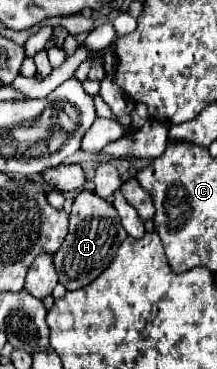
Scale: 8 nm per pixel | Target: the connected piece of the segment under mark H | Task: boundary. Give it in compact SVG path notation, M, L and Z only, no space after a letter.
M80 191L76 195L72 211L70 211L68 235L66 235L62 247L58 249L58 253L54 255L54 265L58 271L60 283L68 291L82 289L88 283L92 283L112 263L118 247L122 245L122 241L126 237L128 237L128 233L124 231L116 209L108 201L100 199L96 193Z

